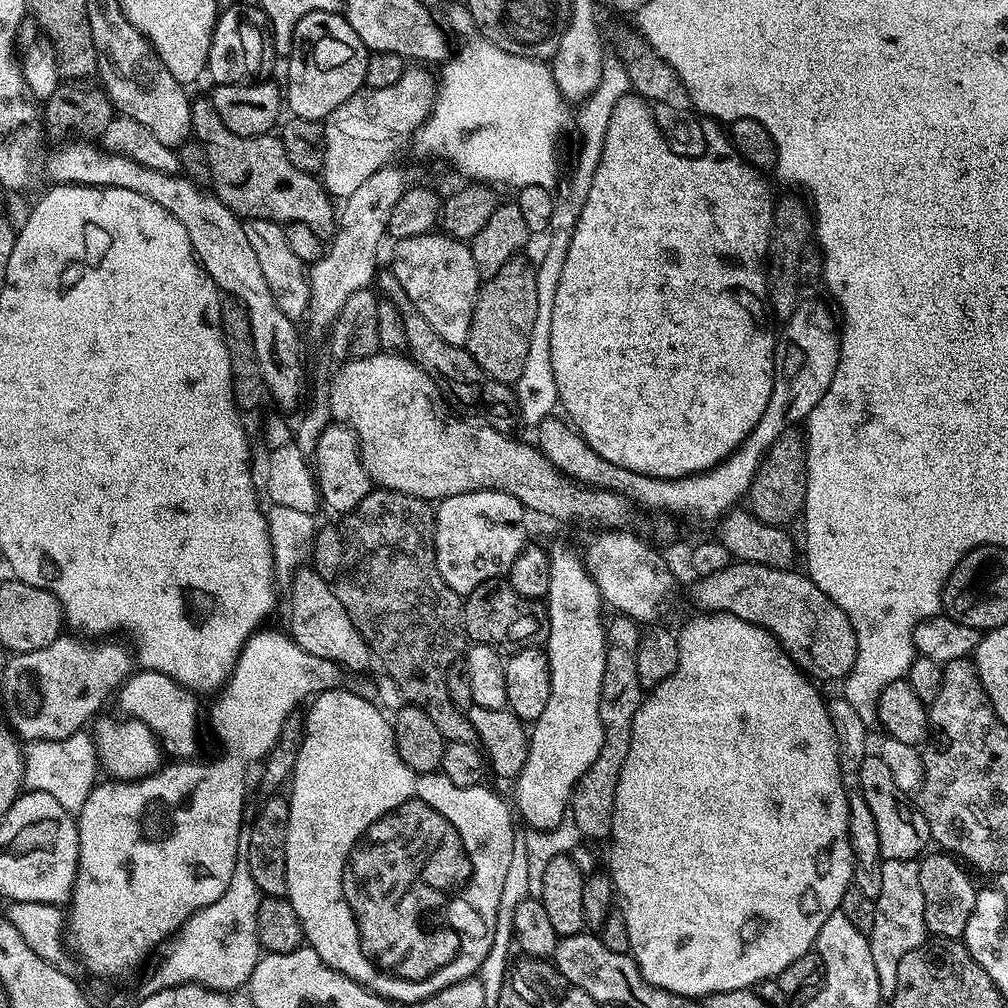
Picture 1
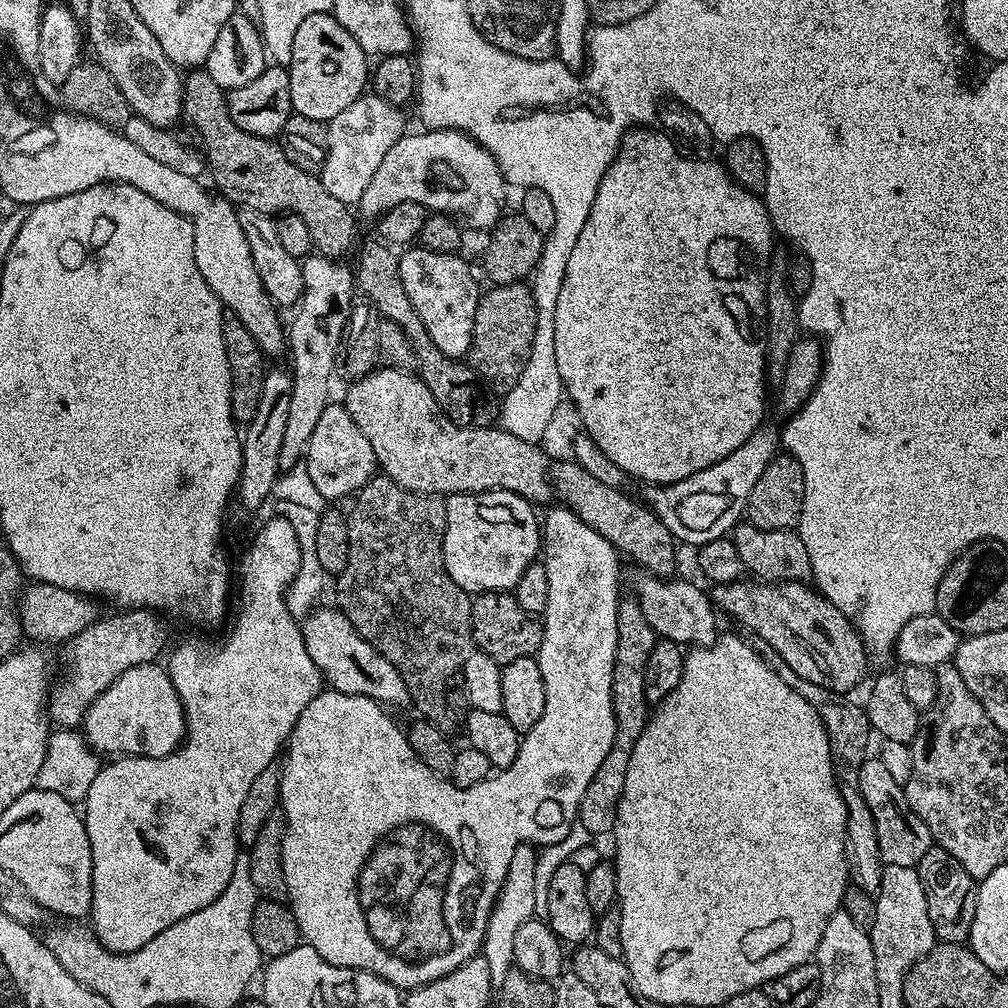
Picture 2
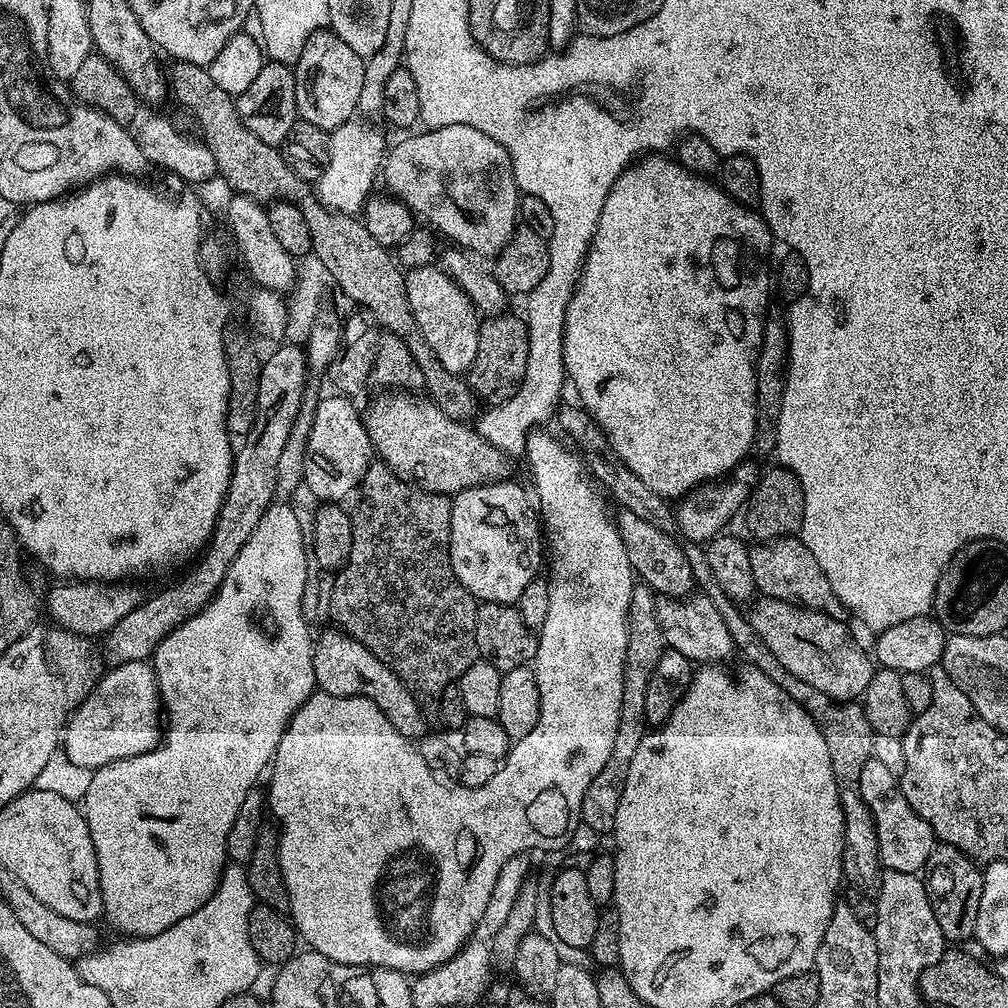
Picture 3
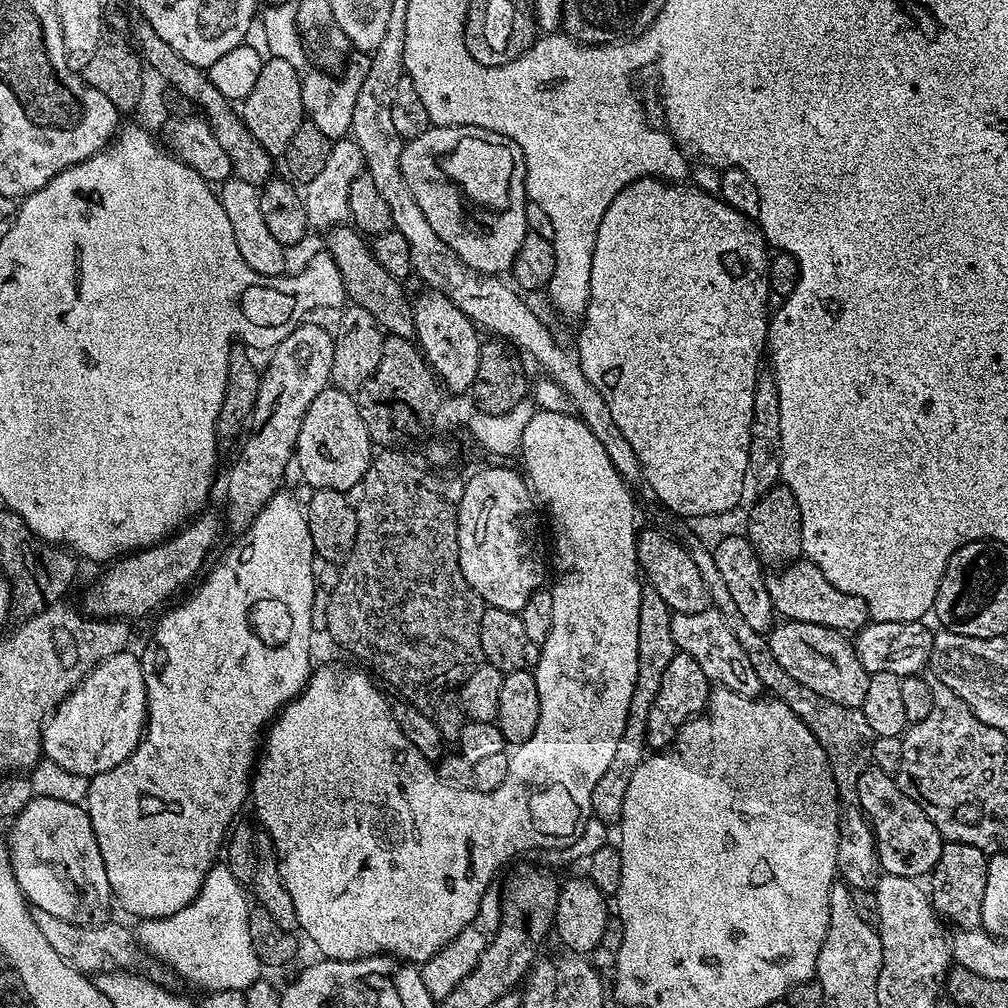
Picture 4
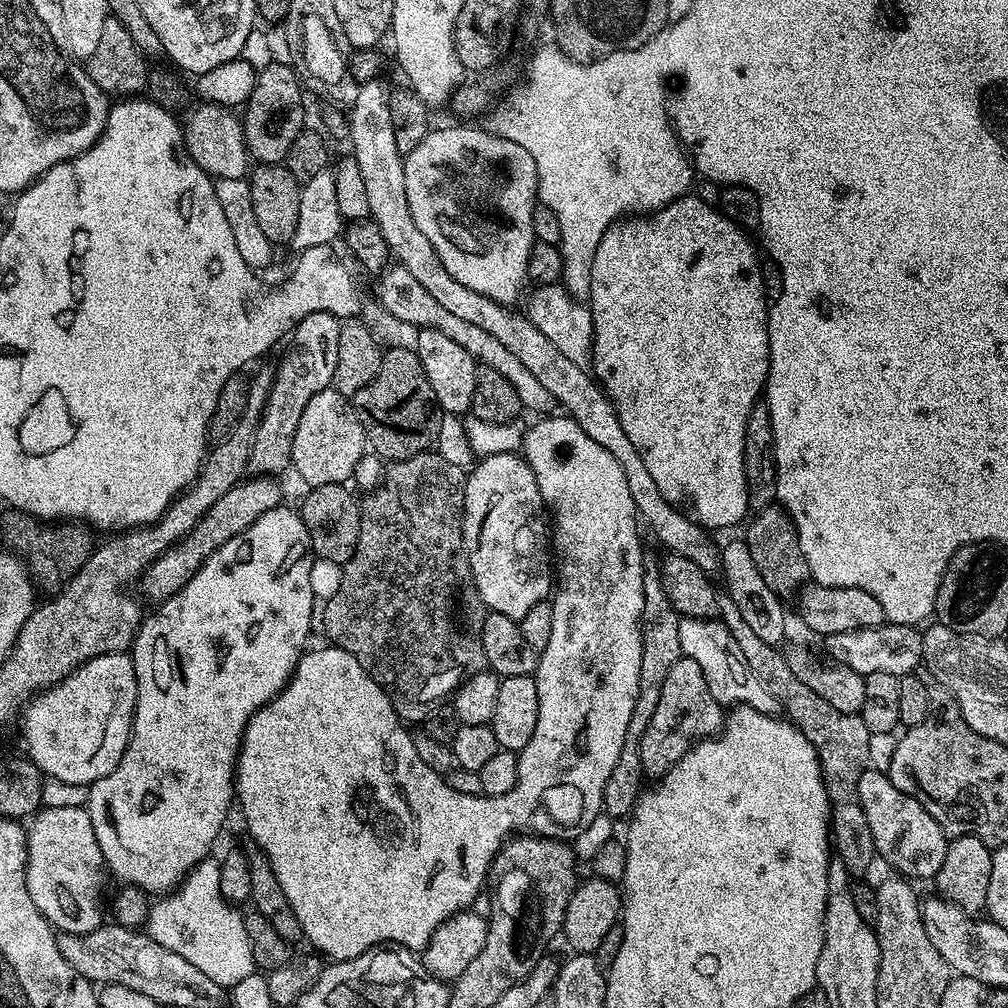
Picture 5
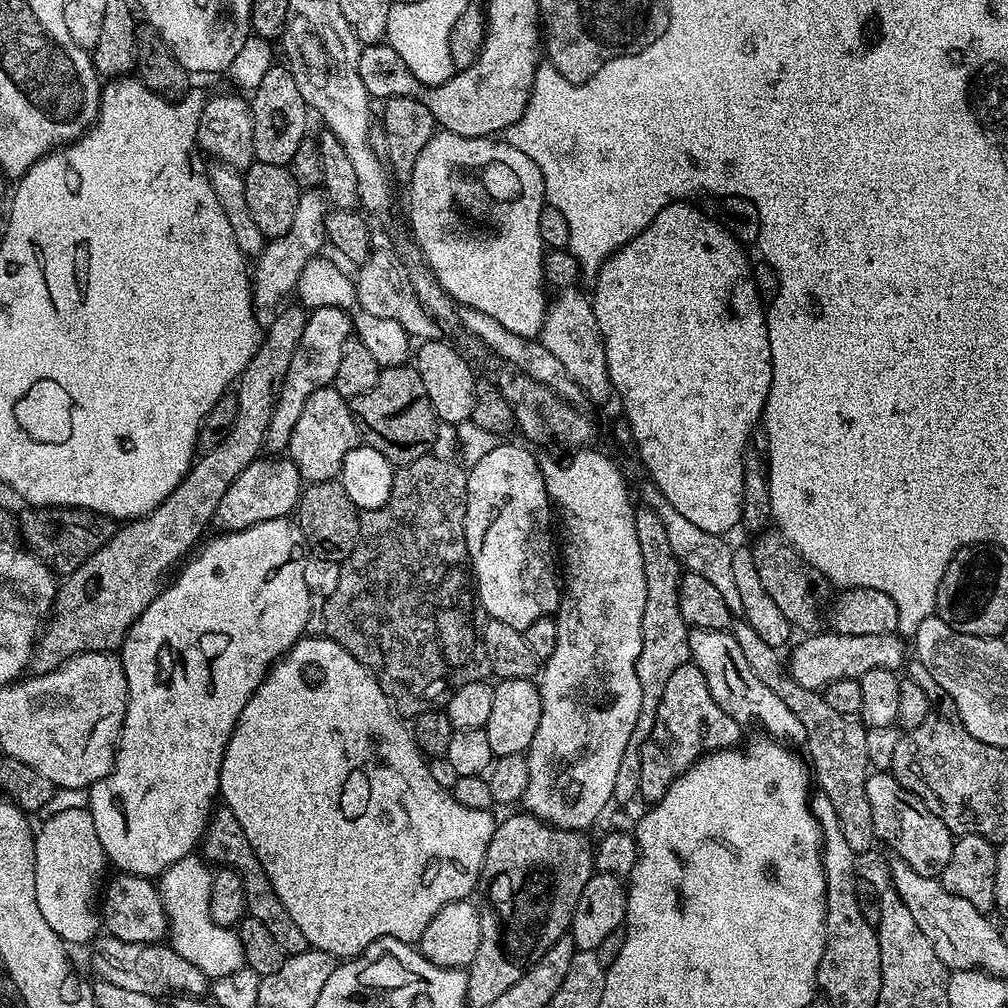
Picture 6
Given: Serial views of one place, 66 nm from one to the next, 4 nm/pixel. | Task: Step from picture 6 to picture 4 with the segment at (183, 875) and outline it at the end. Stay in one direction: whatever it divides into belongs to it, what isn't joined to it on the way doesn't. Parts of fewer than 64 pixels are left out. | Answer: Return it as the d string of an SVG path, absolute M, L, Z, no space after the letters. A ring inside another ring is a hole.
M213 866L202 882L202 890L182 910L157 920L140 920L138 940L141 945L156 960L169 964L178 975L192 984L197 984L204 992L220 990L238 990L244 992L256 980L261 979L262 965L258 954L254 954L254 942L250 942L250 926L248 913L250 911L250 896L245 885L240 884L230 870L223 866Z

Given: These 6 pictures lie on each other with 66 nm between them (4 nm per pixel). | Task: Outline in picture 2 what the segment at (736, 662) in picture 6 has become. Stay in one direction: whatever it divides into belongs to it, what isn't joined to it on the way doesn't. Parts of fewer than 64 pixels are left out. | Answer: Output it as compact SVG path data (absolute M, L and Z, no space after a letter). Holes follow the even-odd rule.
M640 574L636 580L634 599L642 606L642 614L646 614L646 622L656 631L657 637L672 640L681 646L707 646L716 641L717 609L714 607L709 593L703 592L696 584L677 578L661 578Z

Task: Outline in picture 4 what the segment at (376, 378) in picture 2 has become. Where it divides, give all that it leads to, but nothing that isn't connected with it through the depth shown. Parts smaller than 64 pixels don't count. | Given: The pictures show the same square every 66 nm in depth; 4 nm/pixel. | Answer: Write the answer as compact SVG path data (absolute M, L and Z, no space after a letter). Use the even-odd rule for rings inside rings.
M652 528L644 532L643 529L636 537L636 563L640 565L647 587L658 590L662 602L666 602L674 614L698 614L706 610L710 607L710 601L697 564L691 560L690 554L680 545L679 540L660 532L655 532Z

